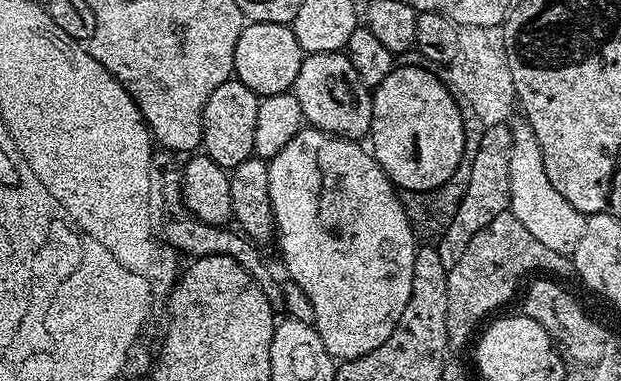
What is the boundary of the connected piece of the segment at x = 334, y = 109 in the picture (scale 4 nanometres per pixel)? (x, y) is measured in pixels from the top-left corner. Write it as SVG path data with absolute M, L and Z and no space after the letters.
M344 52L308 54L291 91L299 99L305 121L312 128L350 139L361 139L373 128L373 94L363 79L355 75L355 67L351 67L351 59Z

